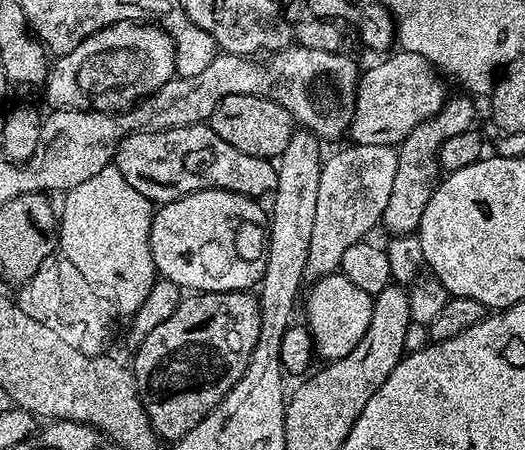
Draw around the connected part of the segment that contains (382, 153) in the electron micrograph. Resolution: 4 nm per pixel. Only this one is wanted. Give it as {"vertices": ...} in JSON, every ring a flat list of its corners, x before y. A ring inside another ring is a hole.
{"vertices":[[348,144,348,149,339,149,323,162,321,184,317,186,317,215,313,219,313,240,309,242,309,263,307,277,318,279,327,277,339,269,341,255,349,251,359,241,368,236,374,225,383,219,383,212,389,203,389,194,393,191,393,175,397,175,398,152,389,145]]}

